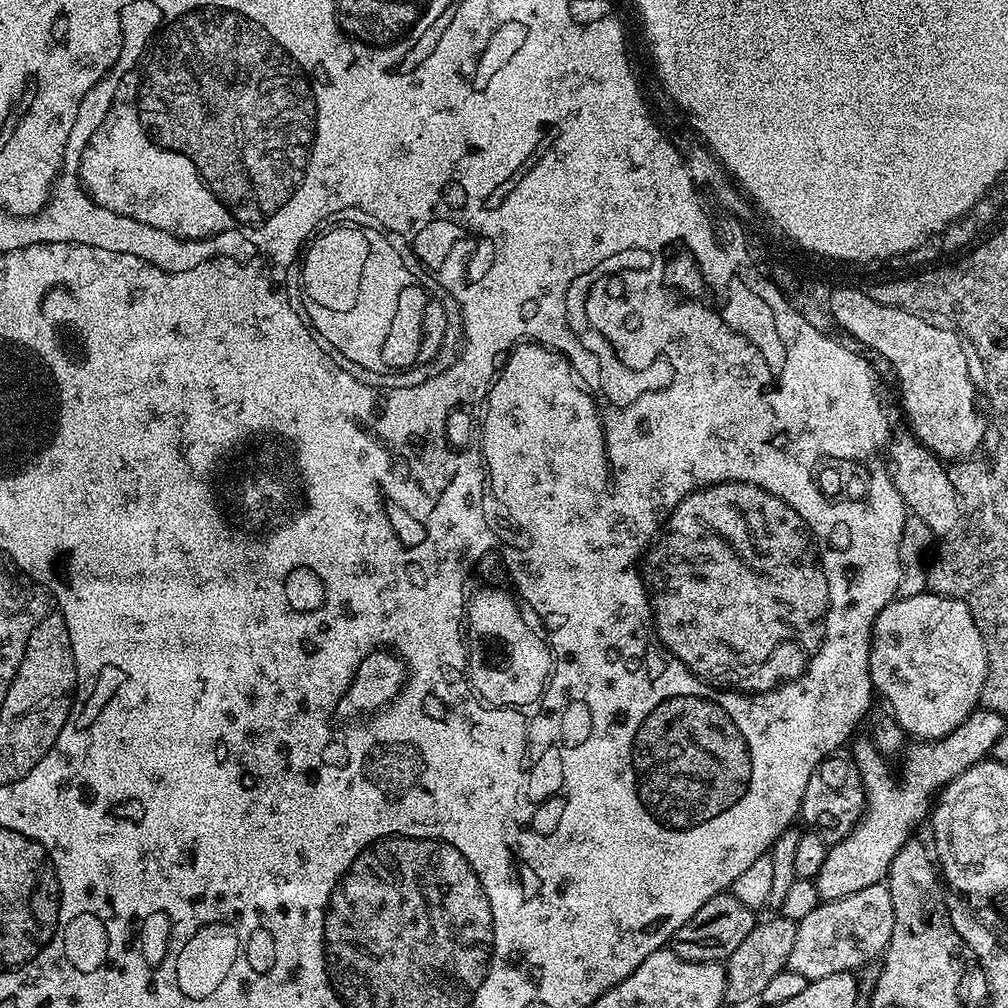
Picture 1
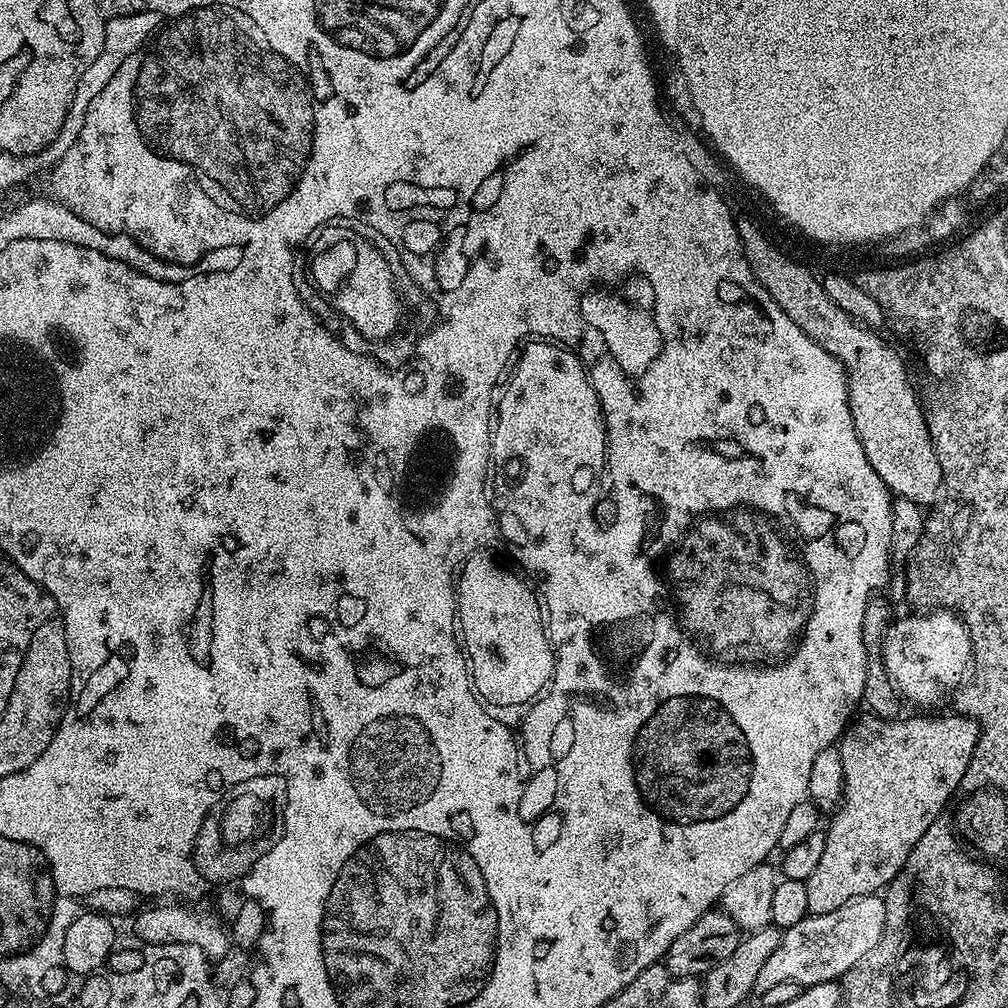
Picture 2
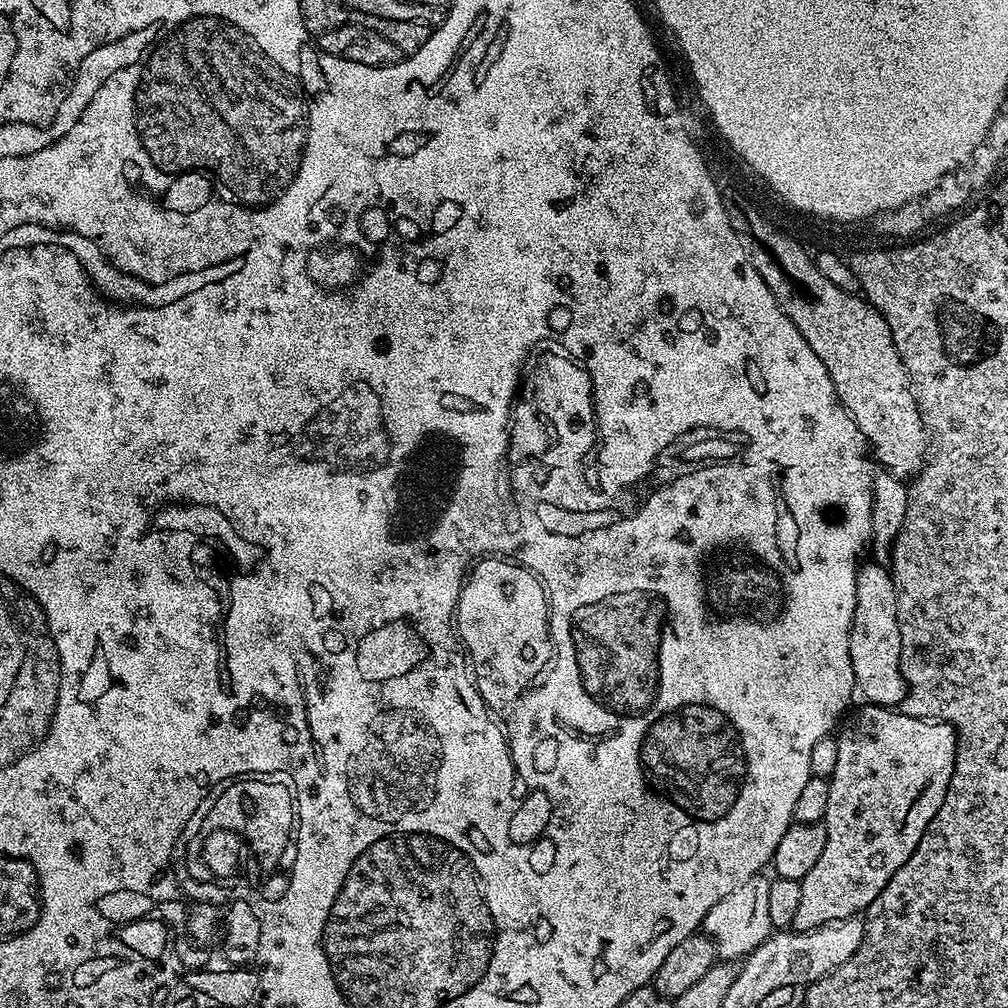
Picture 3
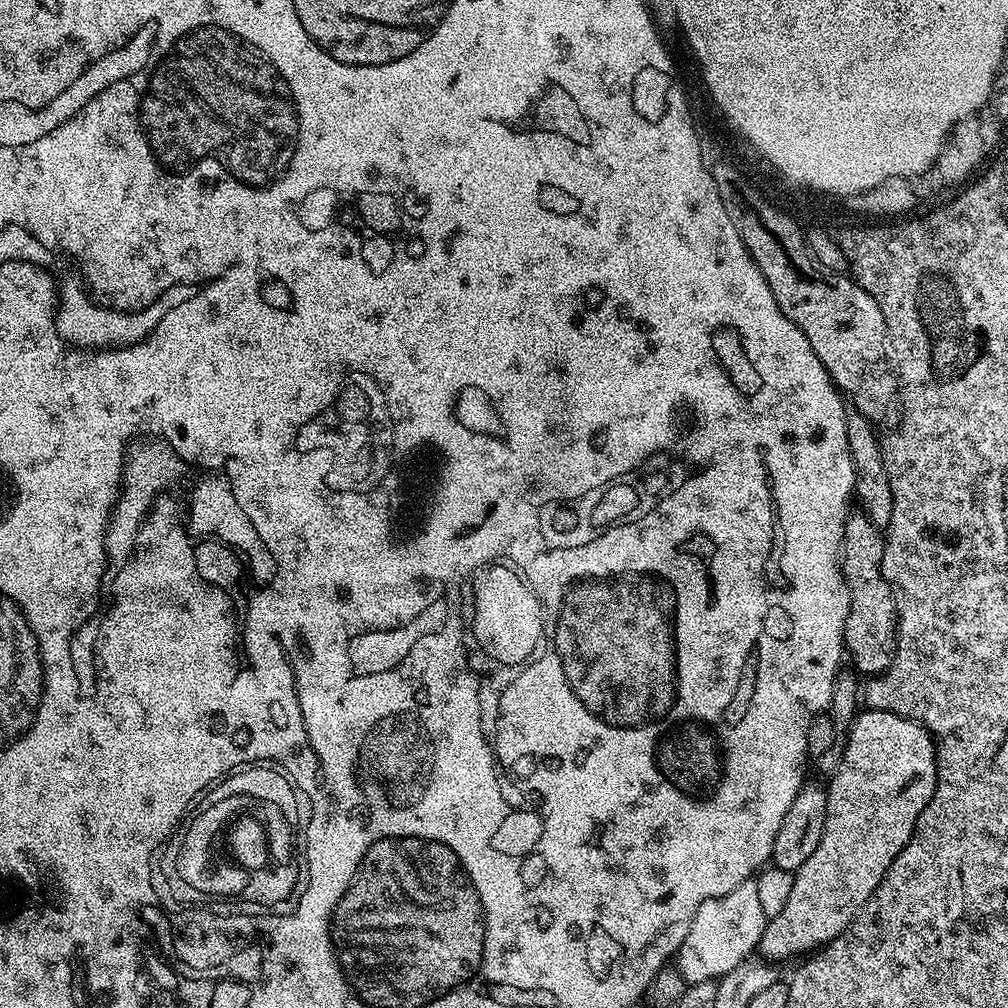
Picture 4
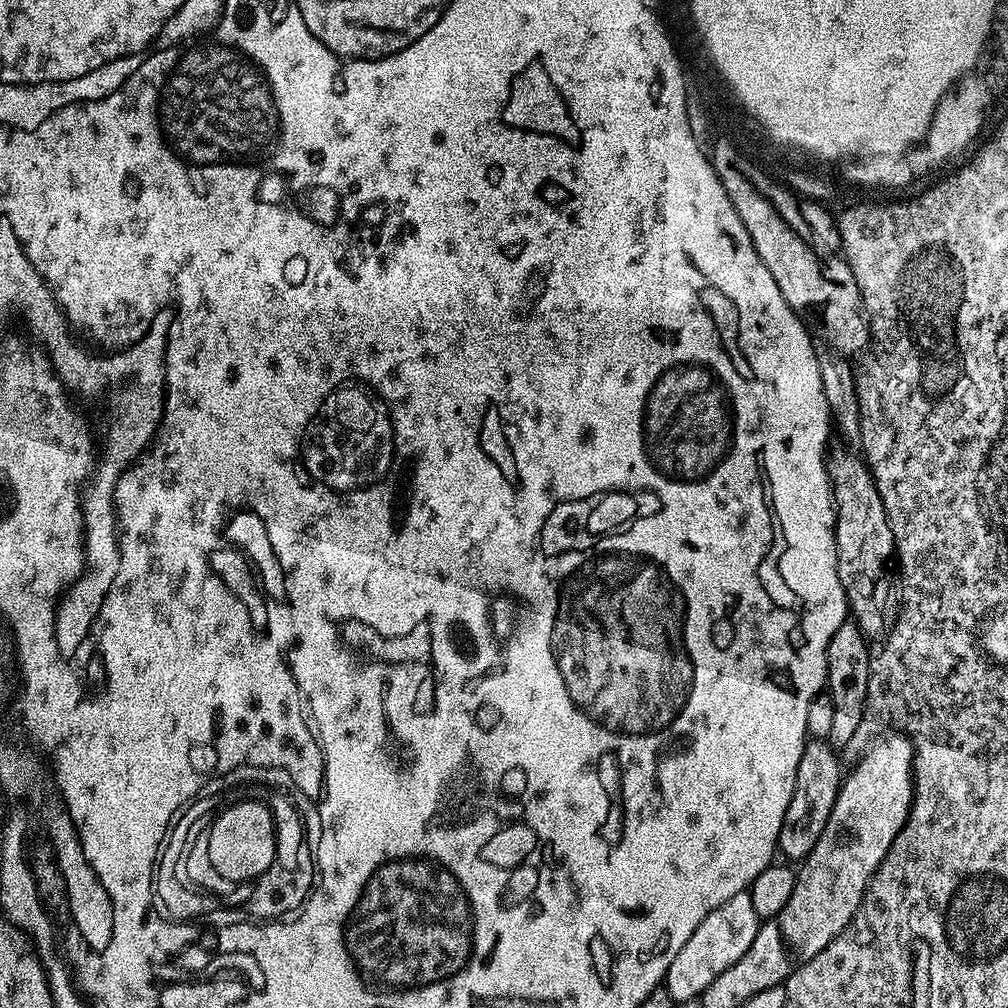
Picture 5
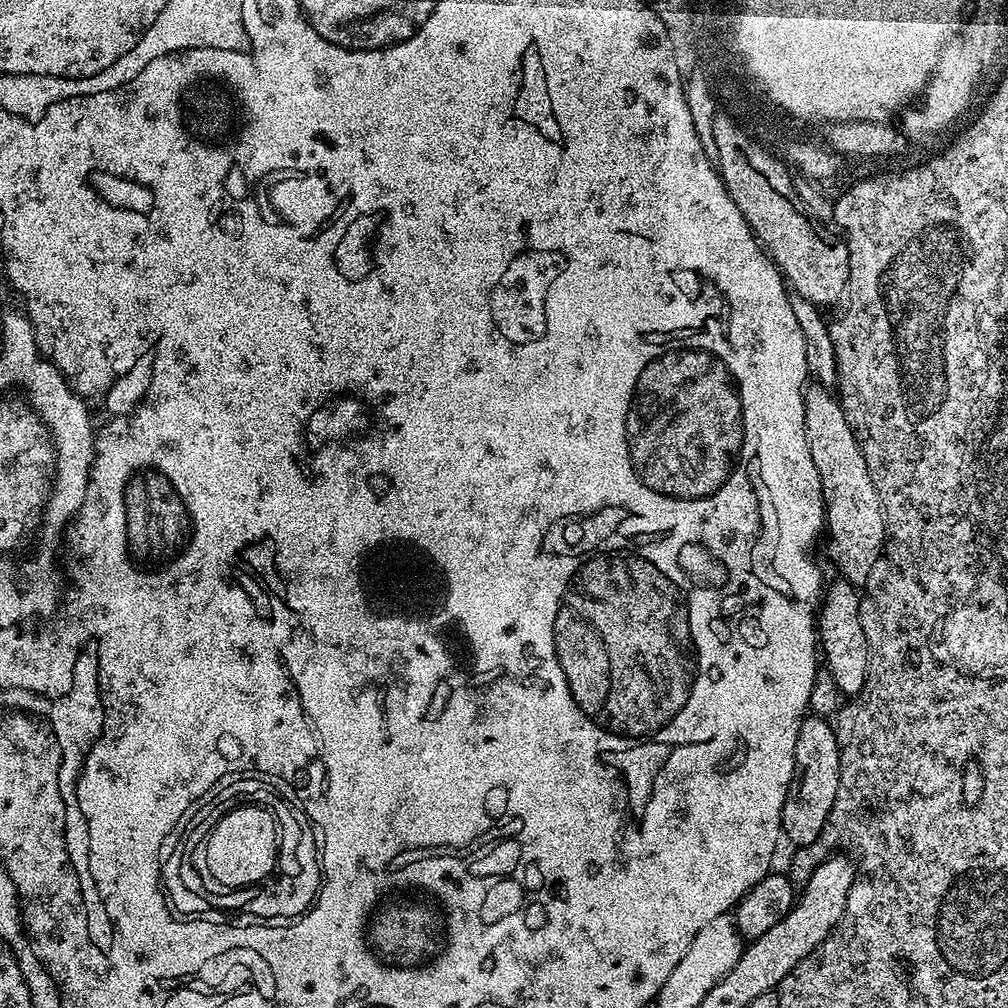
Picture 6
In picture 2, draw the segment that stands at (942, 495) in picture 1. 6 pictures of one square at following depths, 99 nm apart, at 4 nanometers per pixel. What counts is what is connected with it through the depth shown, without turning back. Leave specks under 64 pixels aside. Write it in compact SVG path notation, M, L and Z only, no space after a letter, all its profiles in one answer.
M818 290L818 306L808 306L808 310L790 310L792 316L790 322L802 330L822 350L829 352L844 367L844 373L848 376L848 405L850 414L854 418L854 430L858 434L858 442L862 442L862 450L866 450L866 462L874 466L874 474L882 478L893 497L909 499L921 506L928 506L941 495L944 479L942 478L942 466L936 457L936 451L930 438L928 421L922 400L916 397L912 384L908 381L908 368L904 360L883 340L879 331L873 330L863 324L859 324L846 310L834 306L830 302L830 294L826 290Z

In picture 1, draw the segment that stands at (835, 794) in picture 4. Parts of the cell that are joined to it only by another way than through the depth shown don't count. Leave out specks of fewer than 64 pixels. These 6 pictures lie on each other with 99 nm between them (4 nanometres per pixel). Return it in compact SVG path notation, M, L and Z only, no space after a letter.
M977 707L964 719L962 726L958 726L953 732L947 732L937 740L913 743L913 748L909 747L903 753L903 756L905 755L904 769L900 772L900 781L896 781L892 777L892 772L888 769L889 761L880 755L871 739L864 738L860 741L857 739L851 745L853 748L850 748L850 755L852 761L858 766L860 777L864 783L864 814L860 817L860 821L852 827L846 838L842 838L828 849L826 862L822 862L822 870L818 870L815 879L821 901L846 898L850 894L858 894L858 890L866 890L866 886L881 883L888 875L890 862L894 862L894 854L898 854L898 850L902 850L902 846L908 840L913 839L912 827L922 823L923 820L925 823L929 819L930 809L938 790L951 782L952 779L958 778L966 769L984 760L995 749L996 740L1002 738L1004 731L1006 731L1005 717L991 712L986 707Z

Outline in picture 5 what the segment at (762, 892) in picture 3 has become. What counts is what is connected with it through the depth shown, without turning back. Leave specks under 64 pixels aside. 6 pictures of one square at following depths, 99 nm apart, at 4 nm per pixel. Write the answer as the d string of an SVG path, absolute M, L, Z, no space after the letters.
M748 890L734 894L734 898L726 898L726 902L716 908L709 908L702 922L698 922L698 930L690 934L686 946L674 954L674 962L670 962L670 970L664 976L663 987L672 1001L682 1006L688 1000L699 998L718 974L730 970L730 966L750 950L750 942L754 942L761 923L762 917L754 910L752 894Z

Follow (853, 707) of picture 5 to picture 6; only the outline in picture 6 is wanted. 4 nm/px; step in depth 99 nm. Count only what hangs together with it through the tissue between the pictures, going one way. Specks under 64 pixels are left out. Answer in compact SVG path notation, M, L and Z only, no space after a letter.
M843 578L836 580L829 590L827 587L820 604L817 619L818 640L825 667L833 674L838 688L846 696L856 696L865 684L871 656L869 642L865 630L862 629L860 608L862 598L858 594L859 589L848 580Z

